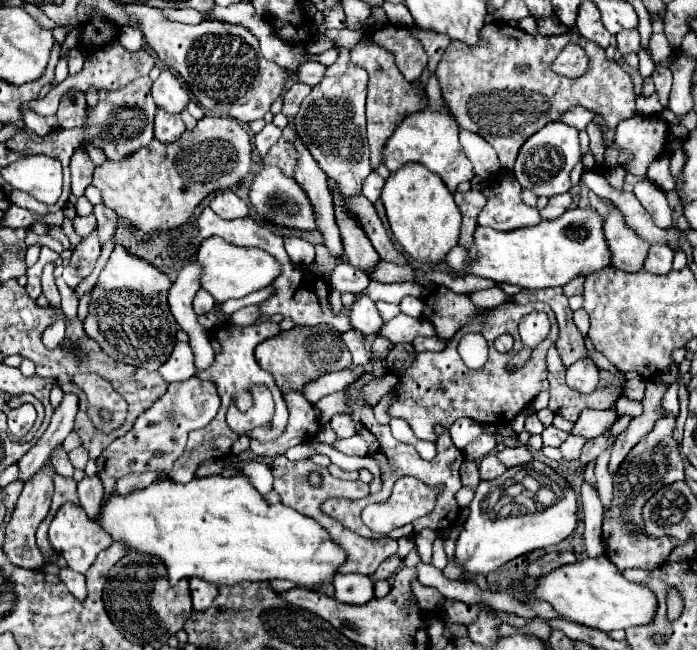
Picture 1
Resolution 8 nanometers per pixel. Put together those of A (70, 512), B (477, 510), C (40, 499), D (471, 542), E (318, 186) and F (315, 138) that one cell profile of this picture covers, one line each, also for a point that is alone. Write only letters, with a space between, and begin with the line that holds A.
A
B D
C
E
F

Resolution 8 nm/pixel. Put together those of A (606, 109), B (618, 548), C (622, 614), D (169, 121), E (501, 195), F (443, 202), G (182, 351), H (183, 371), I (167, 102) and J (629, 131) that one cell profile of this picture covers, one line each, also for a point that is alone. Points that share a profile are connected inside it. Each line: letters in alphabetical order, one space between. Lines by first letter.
A
B
C
D
E
F
G H
I
J

